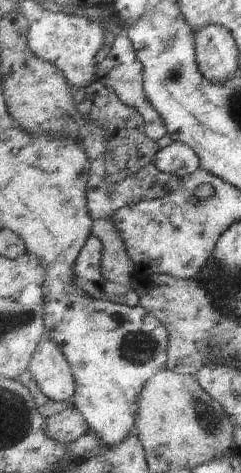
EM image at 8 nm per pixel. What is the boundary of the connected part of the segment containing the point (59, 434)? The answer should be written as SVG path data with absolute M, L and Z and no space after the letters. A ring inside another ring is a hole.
M76 407L63 410L51 416L46 422L47 436L66 444L78 440L90 428L91 426Z

